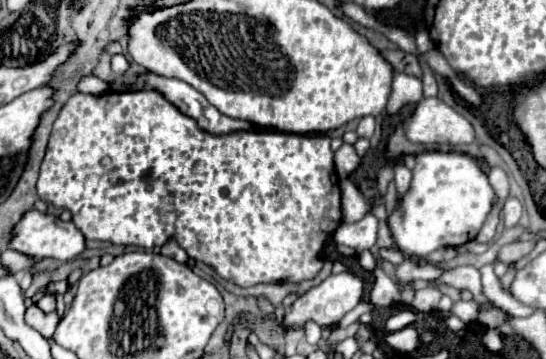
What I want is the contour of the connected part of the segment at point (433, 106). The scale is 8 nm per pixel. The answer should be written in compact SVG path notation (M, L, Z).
M424 97L402 121L404 133L412 143L472 143L472 125L438 97Z

